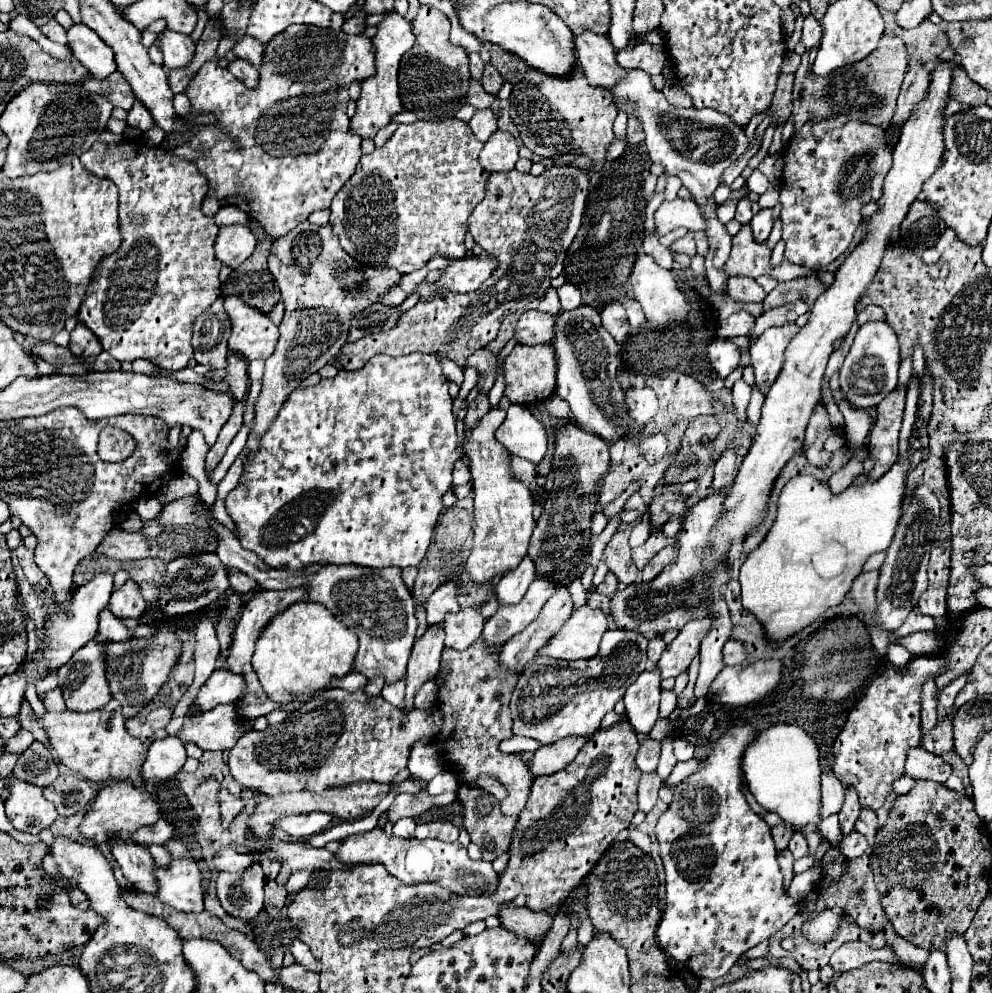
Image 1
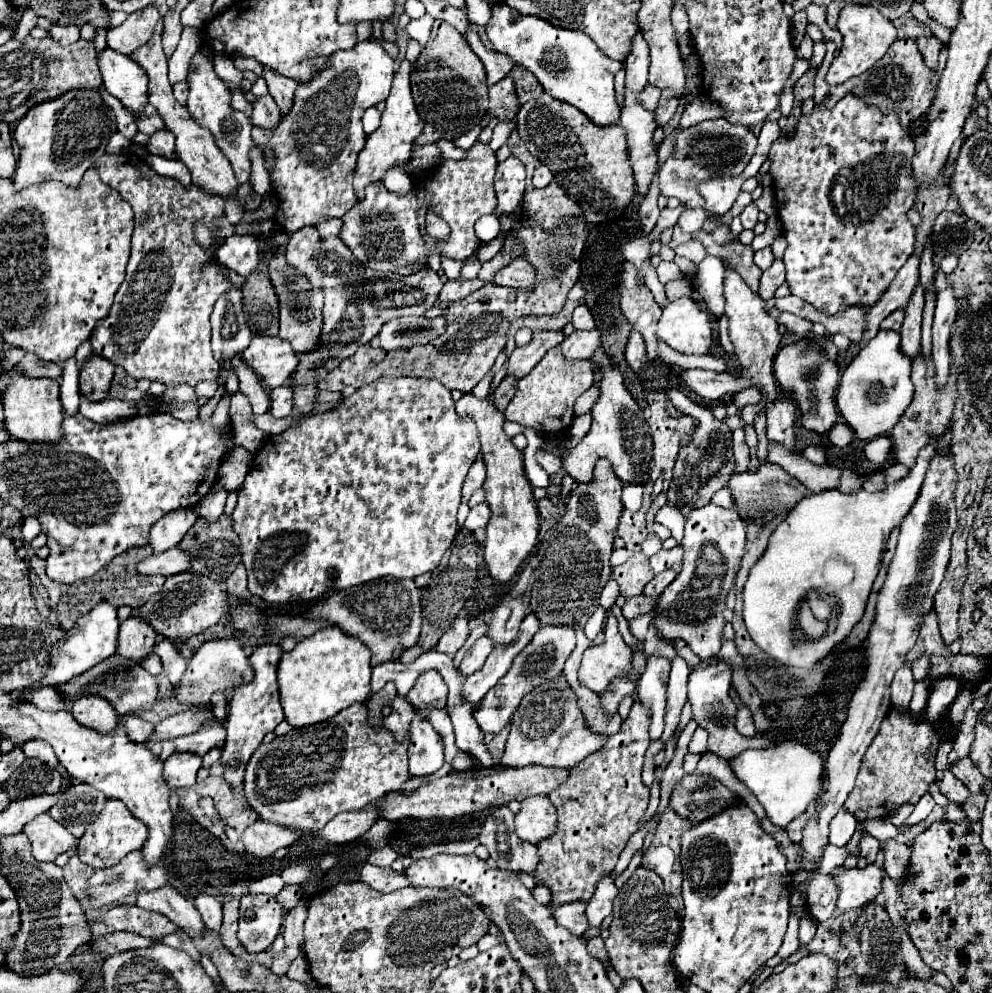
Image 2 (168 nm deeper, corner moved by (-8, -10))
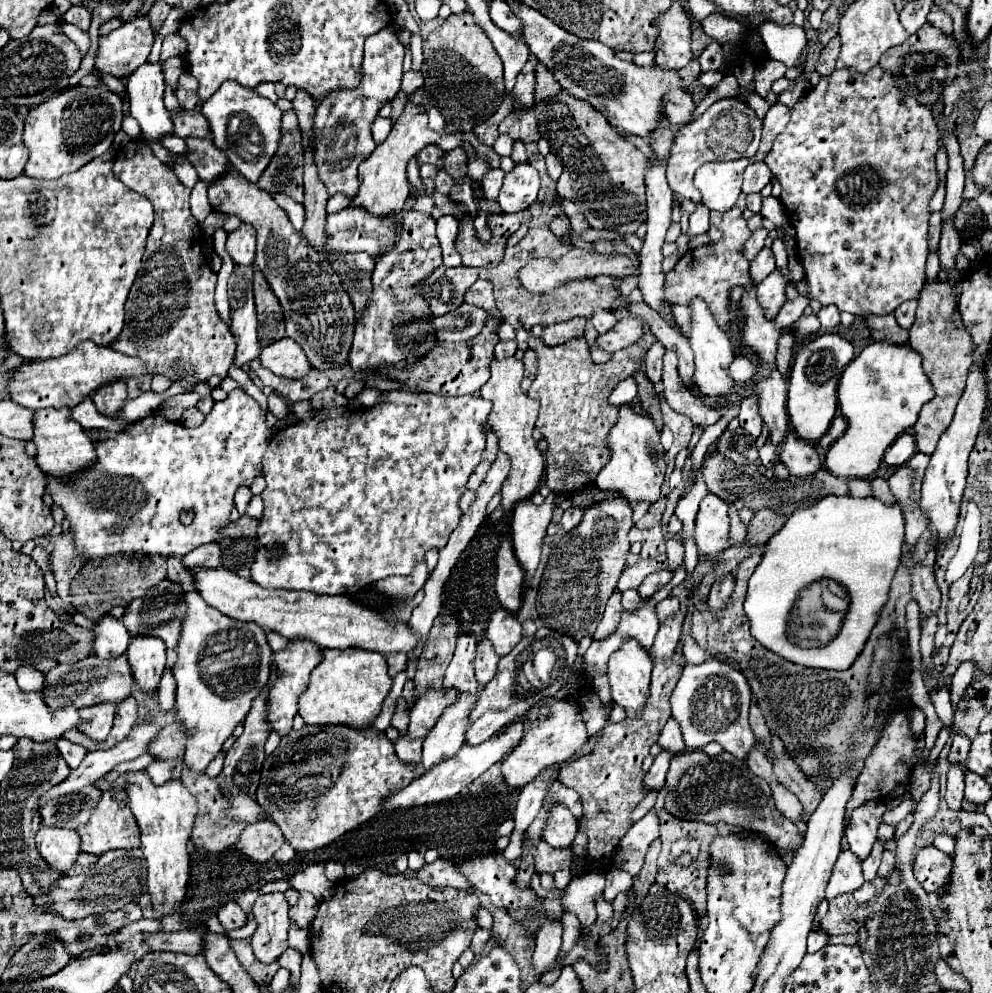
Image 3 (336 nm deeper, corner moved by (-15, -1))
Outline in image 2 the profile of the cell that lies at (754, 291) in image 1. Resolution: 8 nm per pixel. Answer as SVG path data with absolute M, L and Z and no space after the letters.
M697 231L697 233L693 235L693 239L699 239L709 255L715 255L715 257L725 259L725 263L727 263L729 267L733 267L733 269L745 279L745 283L757 293L761 269L753 263L753 253L755 253L755 251L753 251L749 245L743 245L743 243L739 243L739 241L731 241L731 243L721 245L721 243L713 241L711 235L707 235L707 233L703 233L703 231Z

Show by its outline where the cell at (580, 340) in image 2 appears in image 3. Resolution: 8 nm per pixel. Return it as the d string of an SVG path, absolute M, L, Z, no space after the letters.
M622 318L608 334L598 334L596 344L606 352L616 352L634 344L642 336L642 320L640 318Z

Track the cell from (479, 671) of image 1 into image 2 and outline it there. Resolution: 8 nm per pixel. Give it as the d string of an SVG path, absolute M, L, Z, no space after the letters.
M529 797L523 801L521 811L515 815L517 835L537 845L543 839L549 839L557 831L557 811L547 797Z

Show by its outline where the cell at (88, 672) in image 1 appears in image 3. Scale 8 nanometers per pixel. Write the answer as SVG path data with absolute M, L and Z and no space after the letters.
M96 704L88 708L80 708L80 718L84 724L80 724L80 732L88 734L94 740L104 740L112 728L116 716L116 704Z

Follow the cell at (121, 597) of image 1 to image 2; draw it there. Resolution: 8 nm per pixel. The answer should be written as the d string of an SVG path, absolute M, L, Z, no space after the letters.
M133 615L121 623L117 653L125 659L141 663L143 659L147 659L153 653L155 637L157 637L155 631L149 629L147 623L141 623L137 615Z

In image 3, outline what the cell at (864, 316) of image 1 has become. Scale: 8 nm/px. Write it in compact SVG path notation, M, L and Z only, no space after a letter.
M908 300L908 302L904 302L904 304L900 304L898 308L896 308L896 320L898 320L898 324L902 326L902 328L910 328L912 326L912 322L914 322L914 314L916 314L916 300Z

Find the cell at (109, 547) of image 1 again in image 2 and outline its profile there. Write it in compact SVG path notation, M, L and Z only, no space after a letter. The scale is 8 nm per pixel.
M173 547L161 555L151 555L149 559L145 559L143 563L137 565L137 571L145 573L145 575L159 573L165 577L177 575L177 573L187 573L187 571L191 571L191 557L189 557L189 553L181 551L179 547Z

